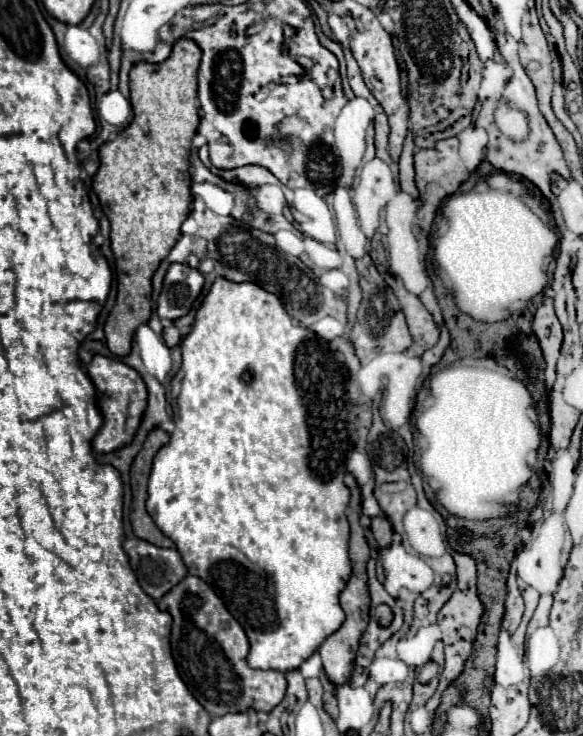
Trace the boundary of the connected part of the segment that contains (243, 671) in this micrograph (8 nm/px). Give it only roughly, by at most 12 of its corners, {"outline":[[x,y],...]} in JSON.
{"outline":[[188,574],[158,602],[178,674],[210,716],[272,712],[286,676]]}

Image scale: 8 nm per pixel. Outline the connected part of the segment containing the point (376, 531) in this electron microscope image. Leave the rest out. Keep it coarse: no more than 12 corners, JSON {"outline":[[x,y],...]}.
{"outline":[[384,516],[372,518],[372,534],[380,548],[392,542],[392,524]]}

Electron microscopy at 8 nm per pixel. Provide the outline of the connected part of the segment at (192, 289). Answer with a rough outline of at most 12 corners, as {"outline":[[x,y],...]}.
{"outline":[[170,264],[158,316],[188,314],[204,278],[196,268]]}

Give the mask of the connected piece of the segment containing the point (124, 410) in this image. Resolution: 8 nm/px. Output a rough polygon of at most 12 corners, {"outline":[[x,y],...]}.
{"outline":[[96,354],[94,386],[102,396],[104,422],[92,440],[110,454],[134,440],[148,408],[142,376]]}

